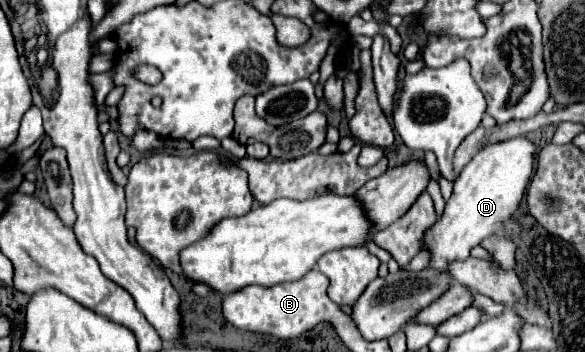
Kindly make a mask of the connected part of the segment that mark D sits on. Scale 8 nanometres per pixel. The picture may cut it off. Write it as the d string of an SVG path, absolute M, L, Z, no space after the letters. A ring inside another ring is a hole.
M525 136L489 144L473 156L473 160L461 170L443 216L425 234L425 248L433 254L431 268L447 270L449 260L463 260L483 238L501 232L505 220L519 210L521 198L533 178L535 158L537 148Z

